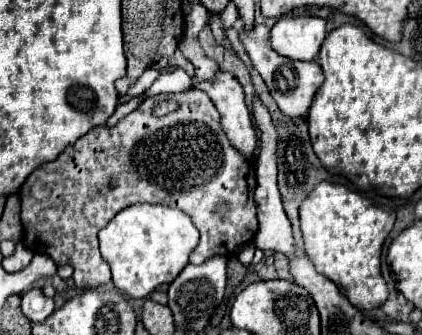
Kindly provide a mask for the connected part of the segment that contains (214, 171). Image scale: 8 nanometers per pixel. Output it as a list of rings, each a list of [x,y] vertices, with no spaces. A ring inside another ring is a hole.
[[[187,89],[181,93],[155,95],[145,99],[135,111],[125,115],[113,127],[97,127],[85,133],[73,147],[65,149],[55,161],[41,165],[35,169],[27,181],[23,183],[21,197],[21,223],[23,223],[23,245],[33,253],[45,253],[57,265],[71,265],[75,269],[73,279],[79,289],[95,289],[111,283],[109,265],[103,261],[99,253],[97,233],[115,217],[115,213],[123,211],[133,203],[161,203],[167,207],[175,207],[185,211],[195,227],[201,233],[201,241],[191,253],[191,263],[201,265],[211,255],[233,257],[237,247],[251,241],[257,233],[257,215],[255,215],[255,173],[249,163],[231,147],[225,133],[219,127],[219,111],[215,109],[209,95],[201,89]],[[161,101],[175,101],[179,109],[167,113],[165,117],[157,117],[153,107]],[[219,201],[227,201],[235,215],[219,217],[215,215],[215,205]]]

